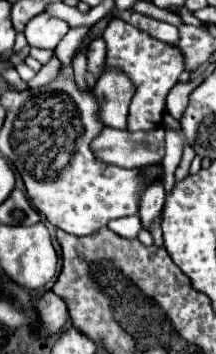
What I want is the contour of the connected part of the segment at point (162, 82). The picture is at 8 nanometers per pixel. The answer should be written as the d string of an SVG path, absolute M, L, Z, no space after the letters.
M118 19L108 23L102 39L106 43L104 71L118 69L124 75L128 75L128 79L136 87L134 97L130 101L128 129L130 131L150 131L150 129L162 127L166 95L178 83L180 73L186 69L182 51L178 47L162 43L162 41L150 37L146 31L140 31L138 27L126 23L126 21L118 21Z

